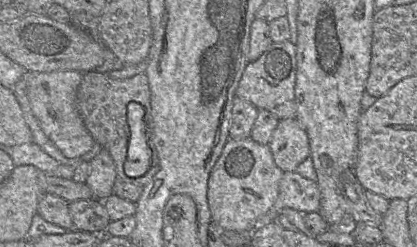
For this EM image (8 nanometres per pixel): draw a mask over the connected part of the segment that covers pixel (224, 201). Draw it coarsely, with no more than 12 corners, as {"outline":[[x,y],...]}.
{"outline":[[228,139],[208,179],[212,220],[253,231],[283,173],[268,144]]}

